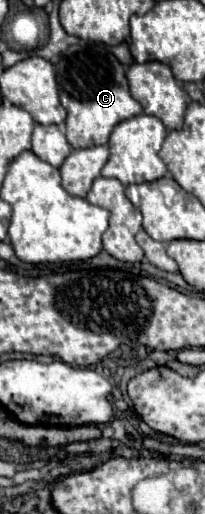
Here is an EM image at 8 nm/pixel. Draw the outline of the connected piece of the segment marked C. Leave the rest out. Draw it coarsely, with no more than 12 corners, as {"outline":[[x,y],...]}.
{"outline":[[106,44],[56,64],[72,148],[106,144],[142,112]]}

